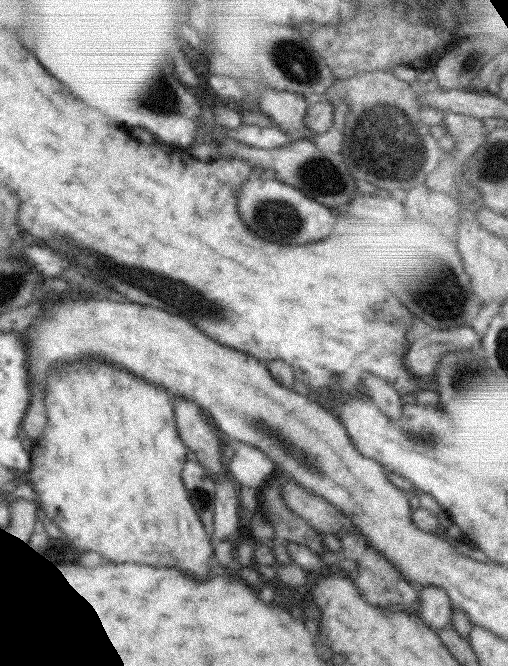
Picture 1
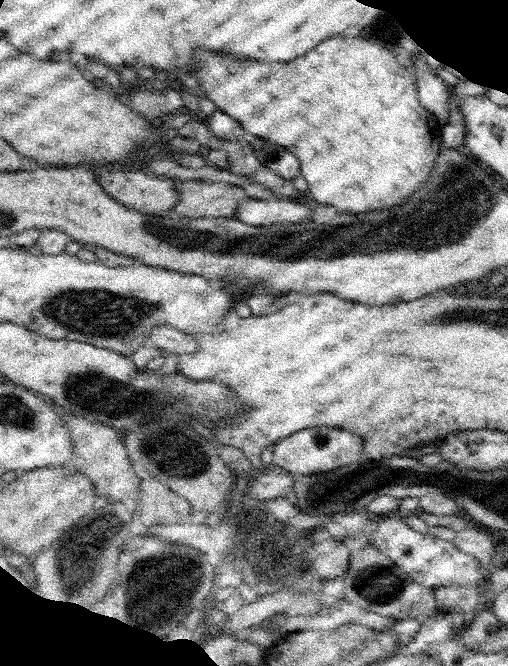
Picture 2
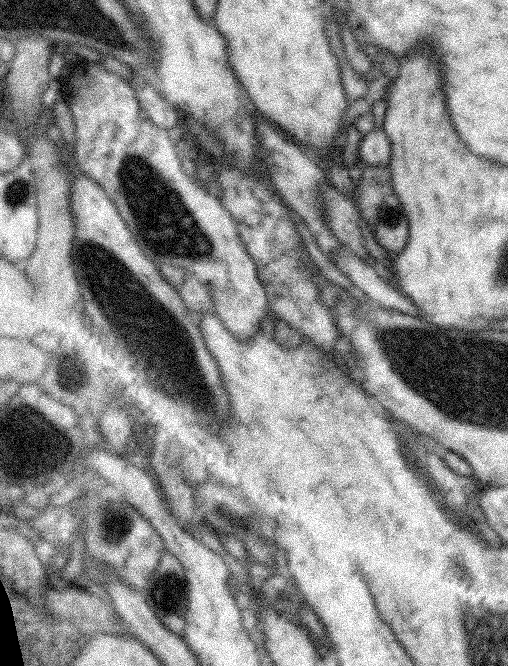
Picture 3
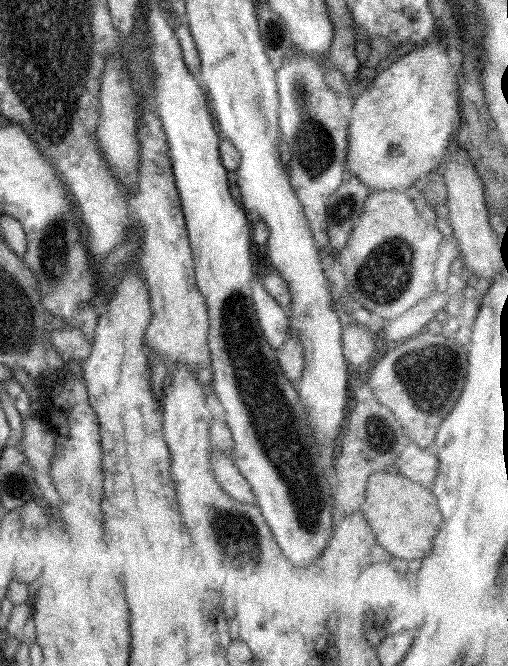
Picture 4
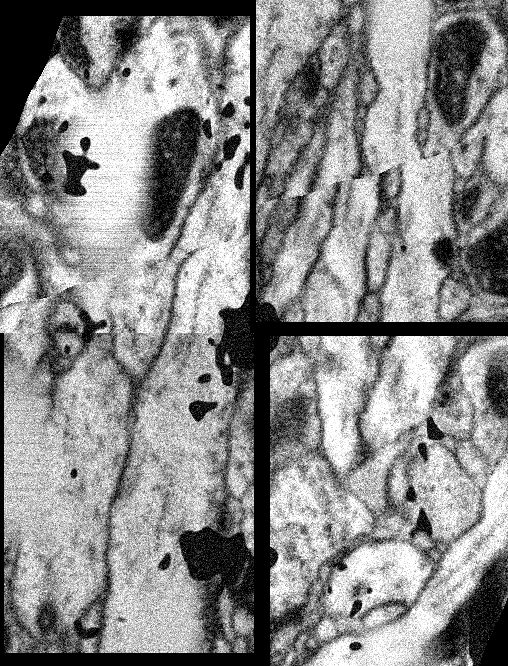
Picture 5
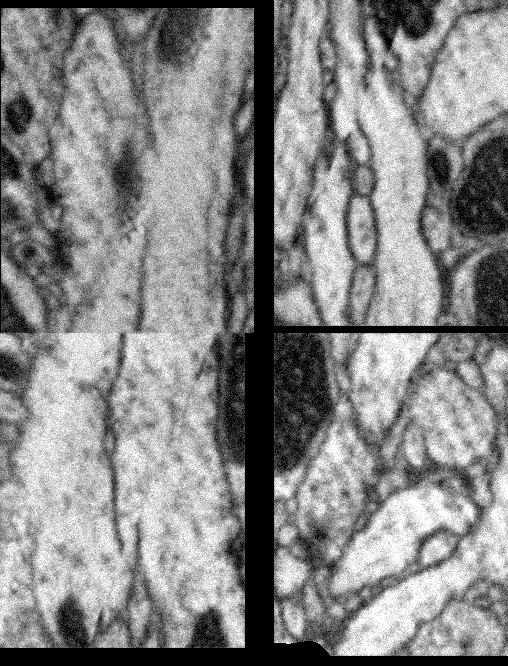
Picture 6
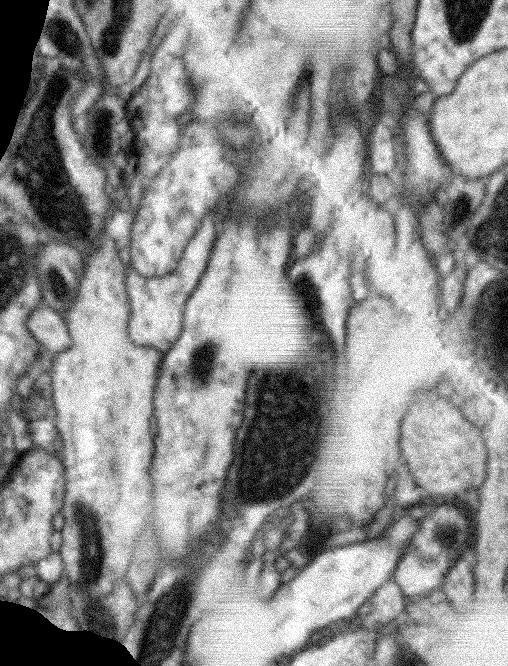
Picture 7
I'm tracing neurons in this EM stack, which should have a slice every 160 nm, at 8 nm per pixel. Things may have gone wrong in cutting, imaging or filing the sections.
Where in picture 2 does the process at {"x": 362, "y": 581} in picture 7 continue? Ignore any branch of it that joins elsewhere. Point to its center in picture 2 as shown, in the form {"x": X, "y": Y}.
{"x": 7, "y": 427}

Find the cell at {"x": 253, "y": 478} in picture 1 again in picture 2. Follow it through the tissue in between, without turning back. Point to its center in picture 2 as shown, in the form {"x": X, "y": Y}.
{"x": 255, "y": 213}

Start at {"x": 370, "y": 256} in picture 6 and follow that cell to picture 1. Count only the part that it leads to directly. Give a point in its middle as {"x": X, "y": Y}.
{"x": 279, "y": 211}

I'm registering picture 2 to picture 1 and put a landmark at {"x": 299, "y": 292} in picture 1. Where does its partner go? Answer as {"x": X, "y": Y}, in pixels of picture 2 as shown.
{"x": 274, "y": 384}

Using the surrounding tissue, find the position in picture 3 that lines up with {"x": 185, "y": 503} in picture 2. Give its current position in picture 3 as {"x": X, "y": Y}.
{"x": 92, "y": 405}

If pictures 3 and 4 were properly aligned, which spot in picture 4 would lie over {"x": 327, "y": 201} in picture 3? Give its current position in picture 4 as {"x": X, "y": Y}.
{"x": 75, "y": 518}

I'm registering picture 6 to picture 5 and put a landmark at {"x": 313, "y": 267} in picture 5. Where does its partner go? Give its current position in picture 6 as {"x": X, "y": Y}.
{"x": 302, "y": 240}

